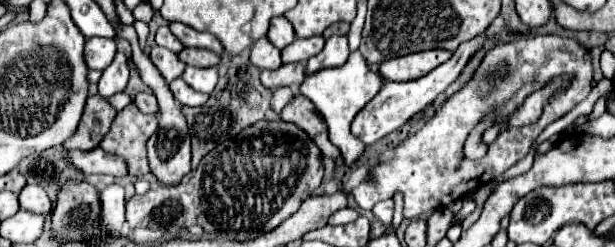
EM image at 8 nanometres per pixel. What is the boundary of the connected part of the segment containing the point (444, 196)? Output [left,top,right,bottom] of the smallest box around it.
[352,35,592,219]

